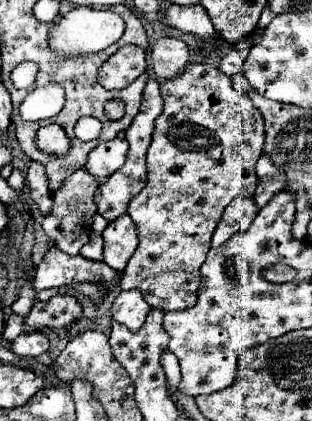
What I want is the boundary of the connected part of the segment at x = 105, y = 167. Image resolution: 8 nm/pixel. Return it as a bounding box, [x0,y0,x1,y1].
[86,139,128,181]

